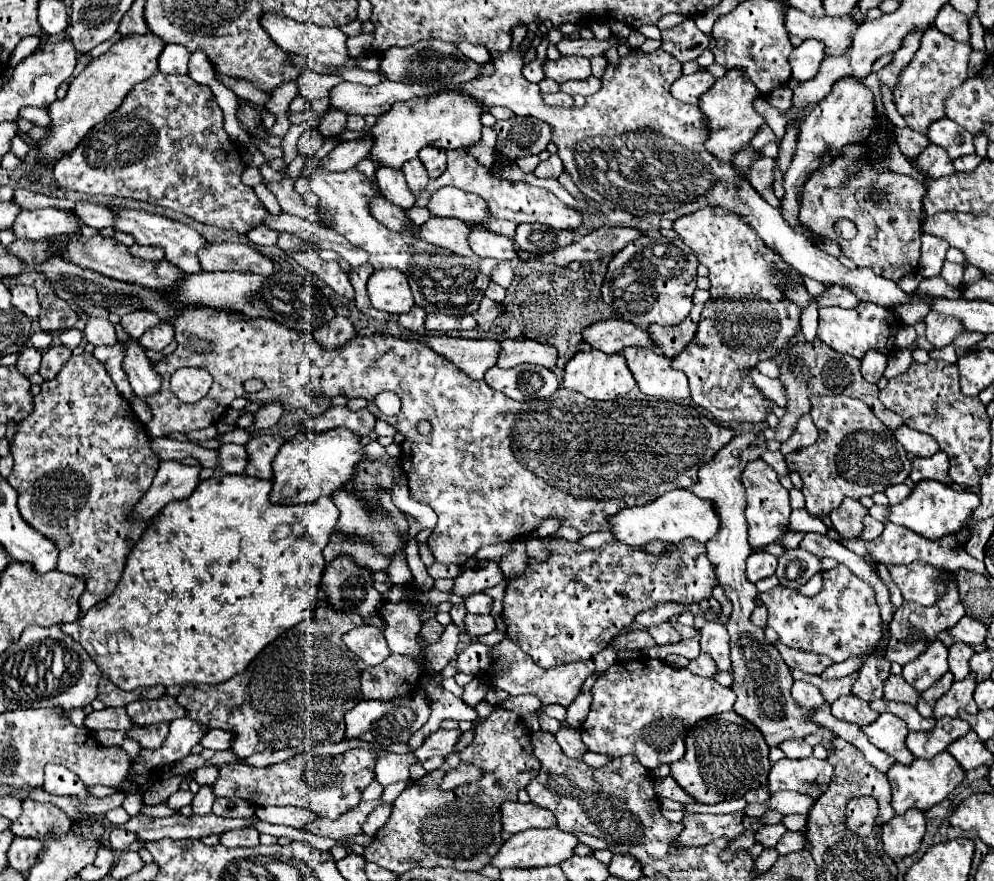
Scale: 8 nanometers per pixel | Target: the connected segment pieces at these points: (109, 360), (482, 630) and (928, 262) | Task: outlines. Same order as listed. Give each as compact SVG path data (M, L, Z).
M118 341L114 345L100 345L100 347L94 349L94 357L104 363L104 367L110 373L112 381L116 383L118 391L124 395L124 399L130 401L134 393L132 393L132 387L128 387L128 377L122 371L124 355L126 355L126 347L124 347L122 341Z
M466 615L466 629L468 629L468 635L480 637L494 631L496 623L492 615Z
M922 231L922 257L920 257L920 275L936 277L946 259L946 251L950 245L938 245L938 237Z

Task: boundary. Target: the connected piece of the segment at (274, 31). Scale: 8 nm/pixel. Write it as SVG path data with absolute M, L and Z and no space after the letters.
M264 13L260 17L260 25L264 27L264 31L270 35L270 39L274 39L274 43L286 51L286 53L298 53L298 55L306 55L312 61L324 63L328 67L338 67L344 65L348 59L348 51L346 51L346 35L340 29L334 27L320 27L320 25L312 25L312 23L300 23L300 21L292 21L290 17L284 15L276 15L276 13Z

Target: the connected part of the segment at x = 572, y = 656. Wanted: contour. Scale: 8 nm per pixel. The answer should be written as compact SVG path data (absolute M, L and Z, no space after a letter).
M556 539L546 545L552 549L552 557L542 563L530 559L526 573L508 581L502 611L508 637L540 667L592 659L592 655L602 651L612 637L620 635L620 631L624 631L640 611L646 611L660 601L680 601L690 605L708 599L716 585L706 547L692 547L692 543L680 543L678 549L664 551L662 557L624 547L624 543L618 541L600 549L586 549L580 543L558 543Z

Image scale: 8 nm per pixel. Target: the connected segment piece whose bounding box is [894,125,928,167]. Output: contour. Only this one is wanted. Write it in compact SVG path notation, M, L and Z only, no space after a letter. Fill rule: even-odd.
M894 125L894 141L900 147L900 151L906 155L908 163L912 163L912 167L916 167L914 159L918 159L920 151L928 145L926 135L918 135L910 127L896 127L896 125Z

